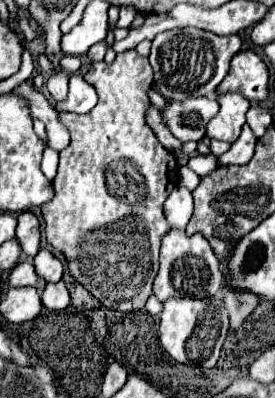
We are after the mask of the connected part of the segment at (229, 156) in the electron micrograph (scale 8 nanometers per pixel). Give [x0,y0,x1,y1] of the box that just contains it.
[217,125,257,165]

